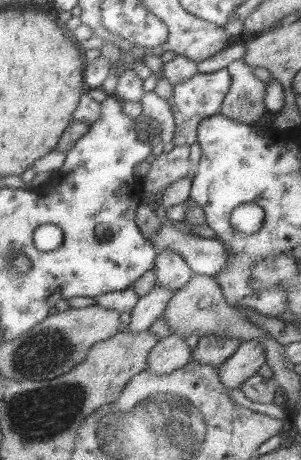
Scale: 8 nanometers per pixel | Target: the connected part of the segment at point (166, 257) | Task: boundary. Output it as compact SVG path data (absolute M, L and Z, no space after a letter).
M169 249L157 252L153 262L155 283L172 291L180 289L194 275L182 257Z

